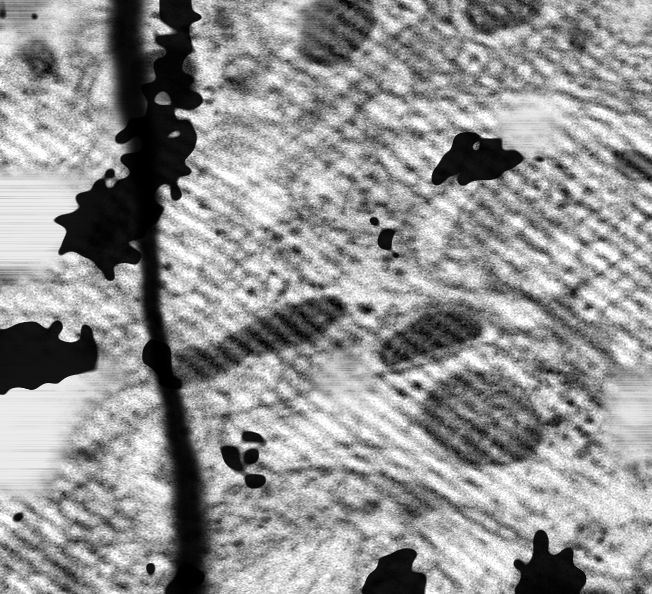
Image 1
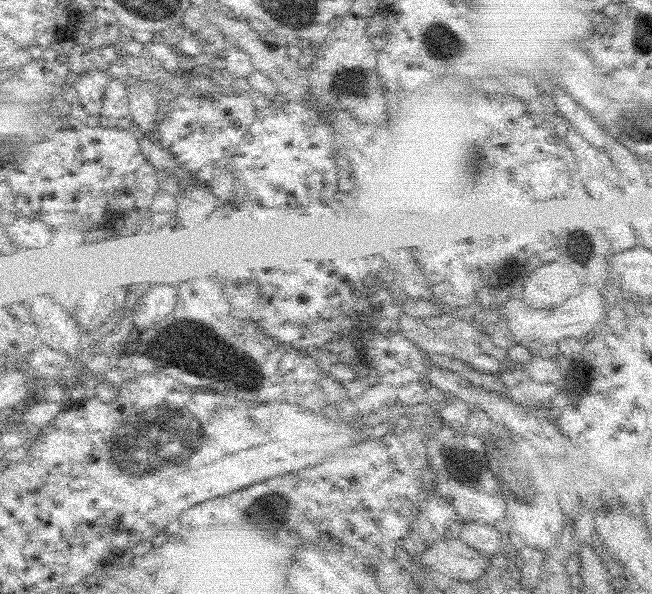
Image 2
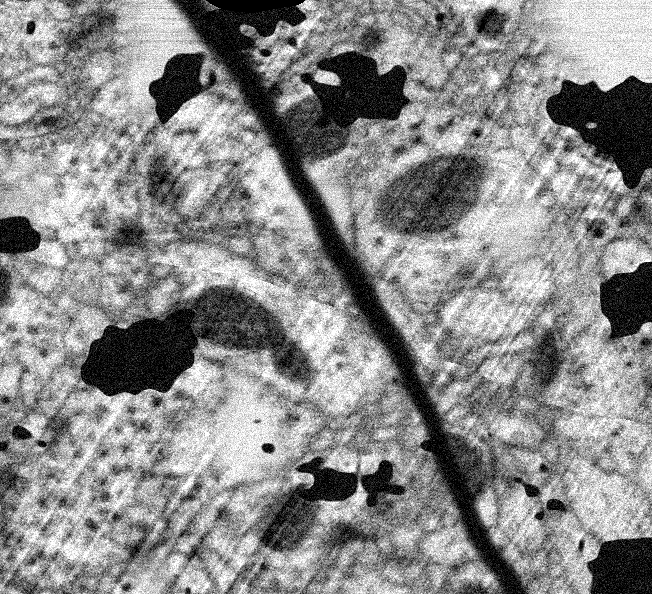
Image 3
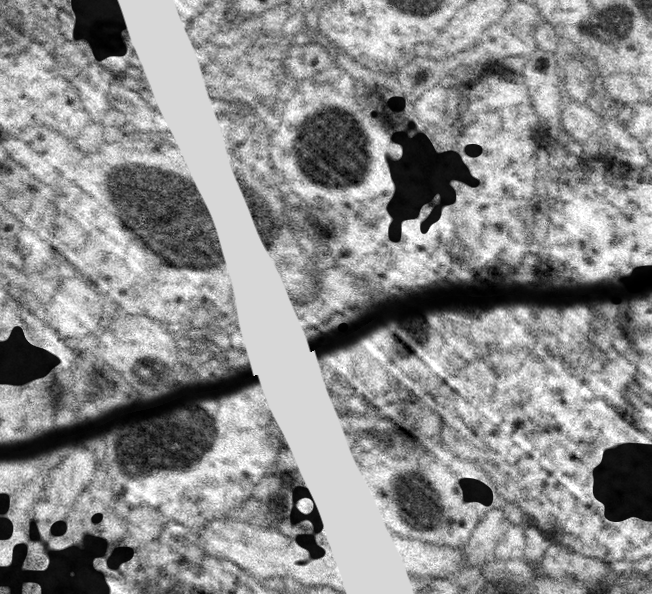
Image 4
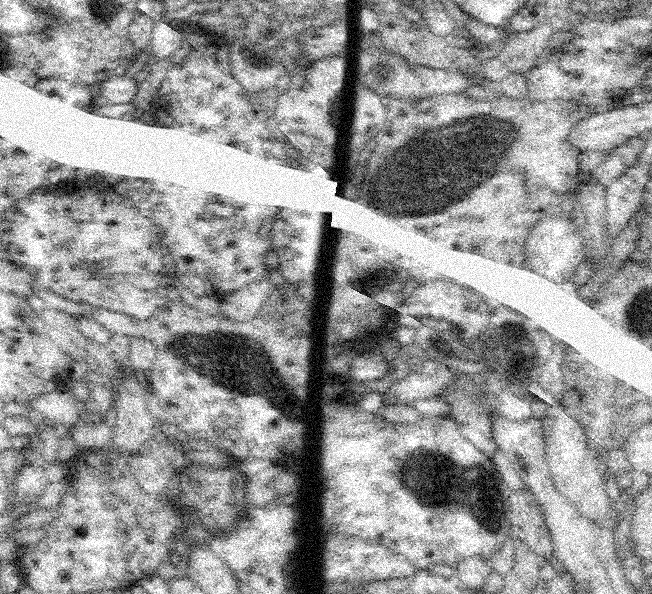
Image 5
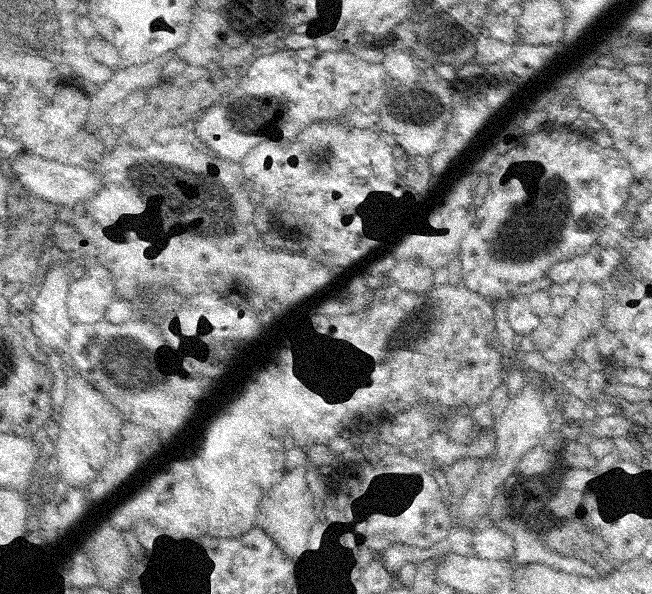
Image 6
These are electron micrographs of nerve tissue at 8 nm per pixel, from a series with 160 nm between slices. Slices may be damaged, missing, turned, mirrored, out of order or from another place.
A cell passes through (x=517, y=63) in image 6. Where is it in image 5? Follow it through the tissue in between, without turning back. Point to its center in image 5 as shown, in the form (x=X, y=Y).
(x=168, y=35)

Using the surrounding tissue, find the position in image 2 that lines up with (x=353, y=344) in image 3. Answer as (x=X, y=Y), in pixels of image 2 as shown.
(x=317, y=371)

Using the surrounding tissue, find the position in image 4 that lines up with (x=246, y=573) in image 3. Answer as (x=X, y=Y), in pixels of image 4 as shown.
(x=453, y=551)

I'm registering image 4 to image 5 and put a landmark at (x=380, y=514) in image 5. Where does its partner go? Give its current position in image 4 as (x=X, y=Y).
(x=235, y=477)

